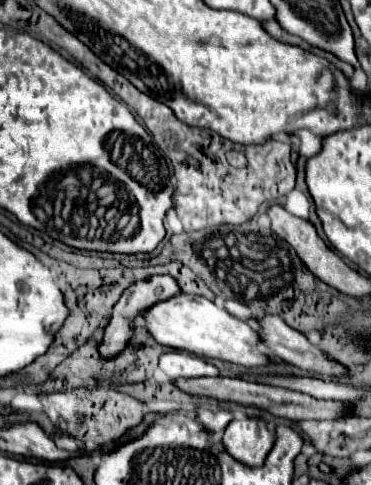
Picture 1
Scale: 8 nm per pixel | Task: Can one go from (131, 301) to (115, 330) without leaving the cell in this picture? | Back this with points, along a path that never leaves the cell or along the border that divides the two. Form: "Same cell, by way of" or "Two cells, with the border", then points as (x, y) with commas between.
Same cell, by way of (128, 310), (117, 314)

